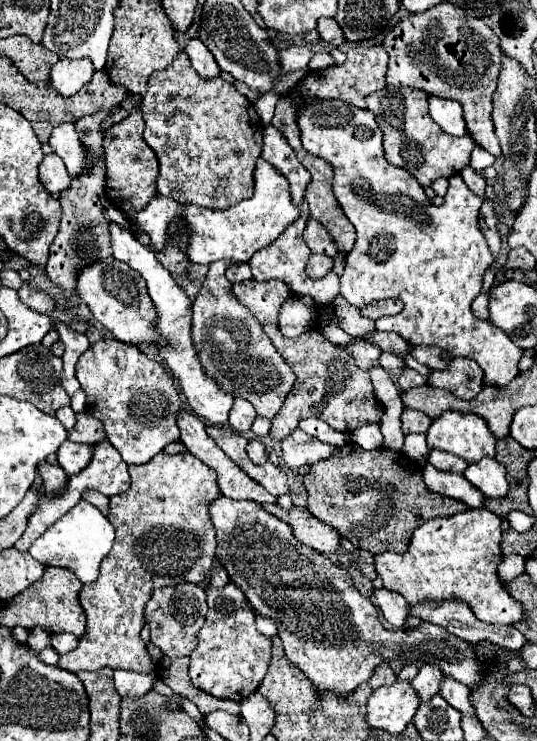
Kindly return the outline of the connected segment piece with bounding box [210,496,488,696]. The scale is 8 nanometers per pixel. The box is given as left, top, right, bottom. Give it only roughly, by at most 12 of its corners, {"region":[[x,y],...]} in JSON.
{"region":[[258,502],[210,506],[216,556],[284,652],[340,696],[382,662],[470,688],[488,660],[388,632],[344,568]]}

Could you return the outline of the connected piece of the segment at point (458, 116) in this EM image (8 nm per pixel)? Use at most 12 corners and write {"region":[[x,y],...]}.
{"region":[[430,98],[430,118],[450,136],[468,134],[462,106]]}

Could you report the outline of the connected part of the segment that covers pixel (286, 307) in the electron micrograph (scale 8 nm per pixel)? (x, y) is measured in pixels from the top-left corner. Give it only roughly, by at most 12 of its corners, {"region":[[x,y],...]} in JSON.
{"region":[[292,294],[280,308],[278,330],[298,338],[317,323],[310,296]]}

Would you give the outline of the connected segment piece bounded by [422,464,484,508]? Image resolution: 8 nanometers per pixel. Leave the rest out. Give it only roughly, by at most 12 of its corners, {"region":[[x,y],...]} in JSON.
{"region":[[432,464],[422,468],[432,492],[480,508],[482,492],[462,474],[440,472]]}

